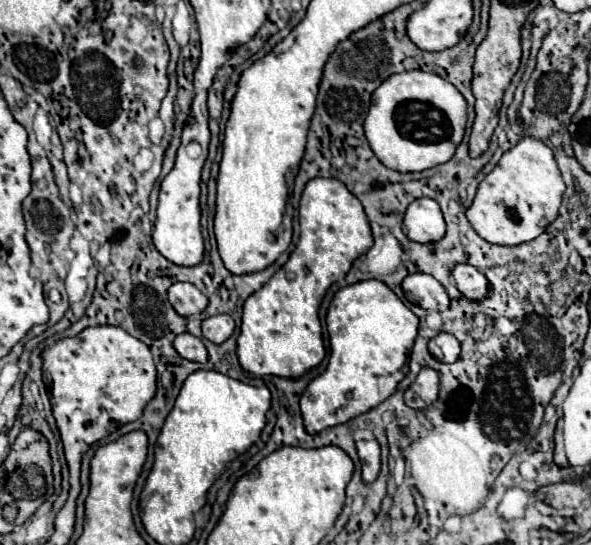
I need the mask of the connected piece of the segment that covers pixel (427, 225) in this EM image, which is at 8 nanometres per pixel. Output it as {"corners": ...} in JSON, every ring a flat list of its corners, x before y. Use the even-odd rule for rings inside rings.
{"corners":[[417,198,405,212,405,234,413,242,437,242,445,236,445,220,439,204,431,198]]}

